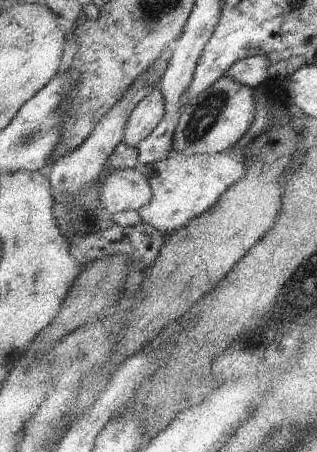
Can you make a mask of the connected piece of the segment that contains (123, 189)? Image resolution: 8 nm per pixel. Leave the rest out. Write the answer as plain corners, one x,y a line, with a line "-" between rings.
137,168
113,171
113,175
107,179
103,191
105,191
105,195
103,195
103,205
107,207
106,211
108,213
131,211
131,209
138,212
142,207
148,206
153,197
150,183
147,181
145,175

